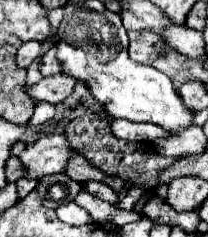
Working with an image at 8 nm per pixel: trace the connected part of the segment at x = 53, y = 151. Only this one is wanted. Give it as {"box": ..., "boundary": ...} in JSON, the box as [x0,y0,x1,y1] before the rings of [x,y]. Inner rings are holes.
{"box":[18,136,74,180],"boundary":[[[42,136],[38,142],[26,146],[26,150],[18,156],[22,166],[26,168],[26,178],[40,180],[42,176],[64,172],[64,166],[74,150],[66,144],[66,136]]]}

